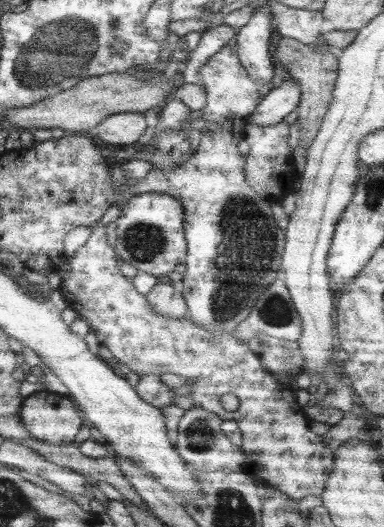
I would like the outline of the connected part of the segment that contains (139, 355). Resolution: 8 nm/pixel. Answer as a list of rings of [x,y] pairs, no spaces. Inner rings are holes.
[[[95,222],[91,228],[88,242],[77,249],[77,252],[68,259],[69,270],[62,274],[63,283],[59,290],[63,292],[67,307],[71,307],[89,330],[93,331],[98,343],[105,346],[118,363],[125,364],[138,375],[161,375],[167,372],[183,376],[191,380],[190,397],[194,408],[202,408],[211,414],[217,414],[221,421],[235,420],[239,422],[242,434],[240,445],[245,457],[243,473],[265,480],[275,490],[285,492],[288,498],[301,500],[307,494],[321,494],[329,470],[333,466],[333,452],[323,446],[323,440],[309,430],[306,409],[300,407],[296,400],[295,391],[287,384],[280,383],[275,376],[263,368],[260,358],[254,354],[247,344],[241,343],[233,333],[222,332],[215,334],[201,326],[195,326],[185,317],[183,319],[165,318],[155,314],[143,294],[133,288],[131,279],[125,278],[120,271],[118,254],[114,247],[107,242],[106,225]],[[223,394],[235,394],[239,398],[237,411],[227,411],[221,406]]]

